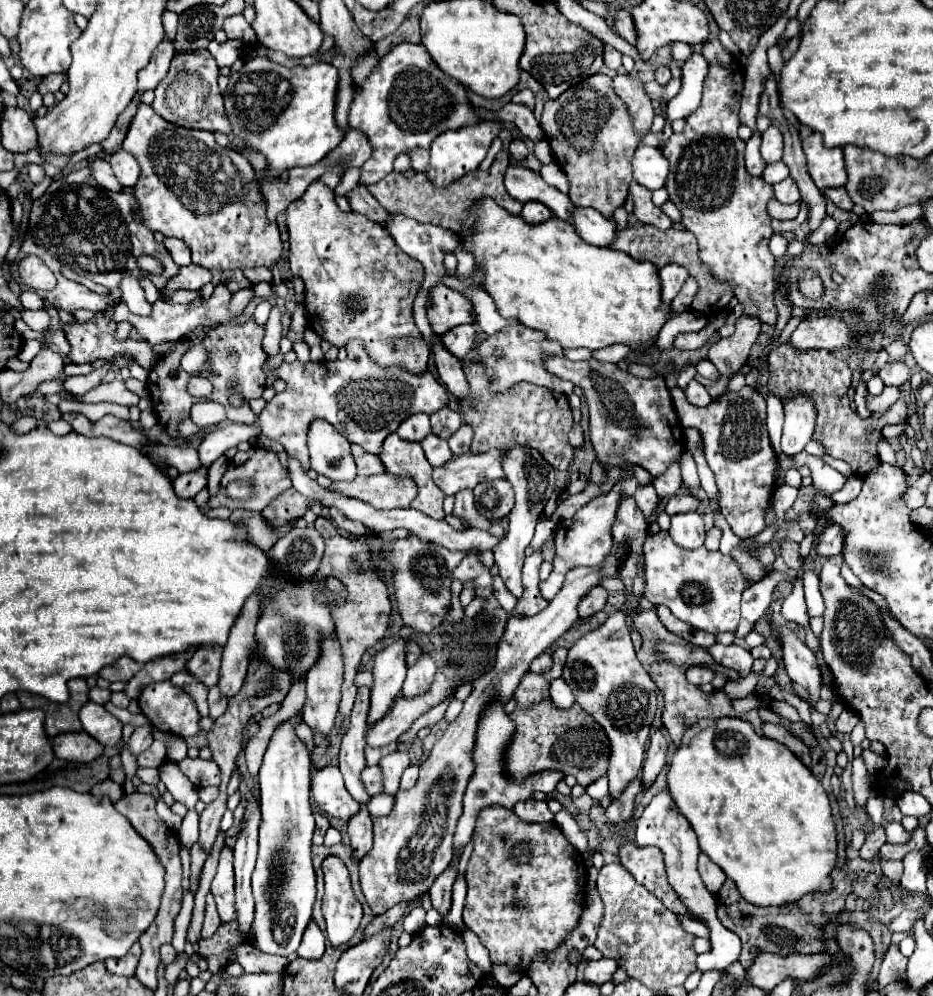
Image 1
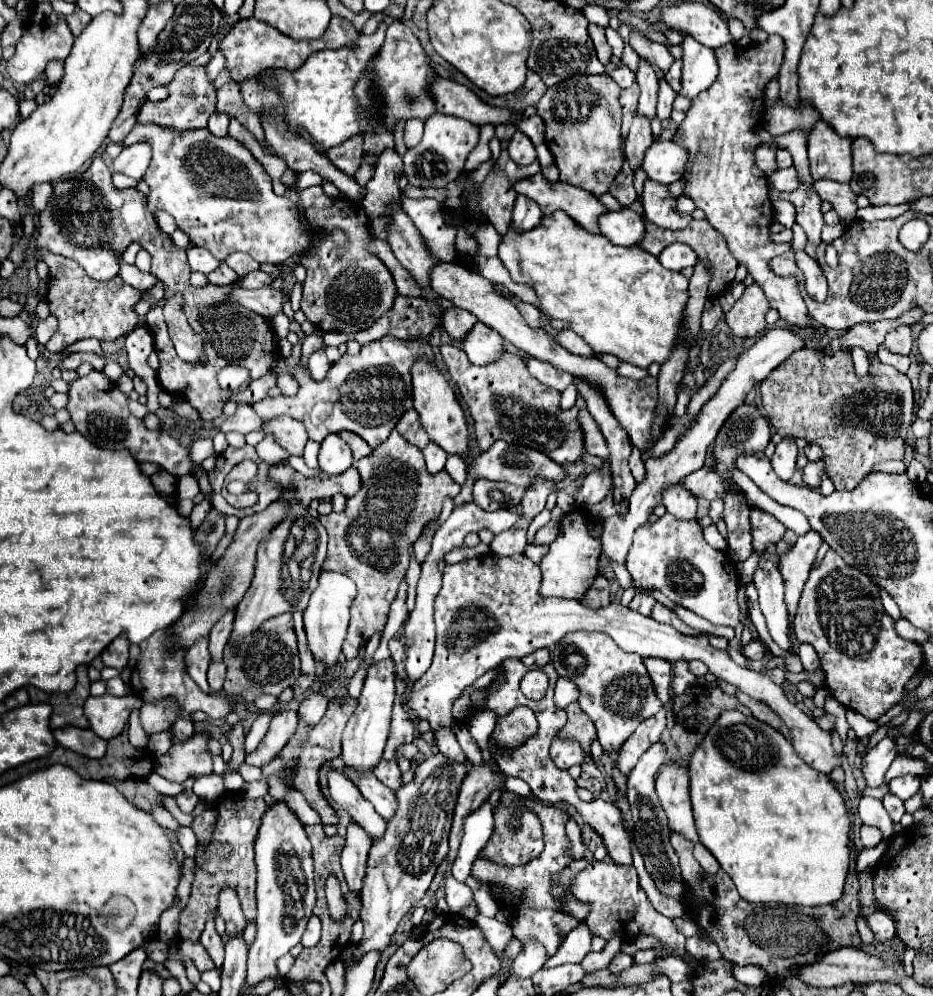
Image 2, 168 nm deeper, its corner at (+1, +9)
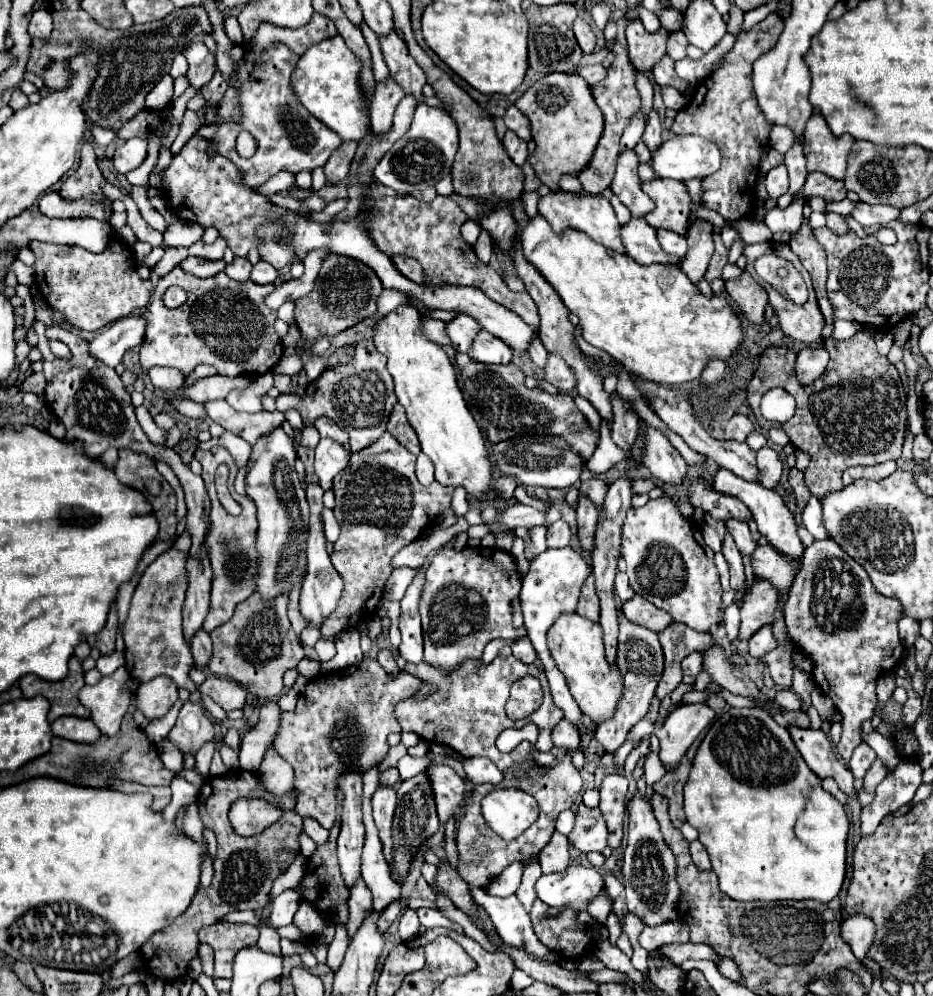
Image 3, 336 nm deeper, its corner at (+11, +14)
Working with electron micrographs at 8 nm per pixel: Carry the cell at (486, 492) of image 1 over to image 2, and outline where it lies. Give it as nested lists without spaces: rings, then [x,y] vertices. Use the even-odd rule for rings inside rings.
[[[478,479],[474,483],[474,503],[484,507],[484,511],[498,511],[498,509],[516,509],[520,505],[520,497],[524,487]]]

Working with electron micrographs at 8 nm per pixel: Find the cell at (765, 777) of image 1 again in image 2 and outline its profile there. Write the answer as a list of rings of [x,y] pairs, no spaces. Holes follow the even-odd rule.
[[[724,711],[718,717],[718,721],[710,727],[706,737],[700,741],[696,751],[692,753],[686,769],[690,775],[690,797],[692,797],[692,809],[694,809],[700,843],[718,859],[720,867],[730,875],[730,879],[734,881],[742,899],[755,904],[806,905],[806,907],[826,905],[826,903],[834,903],[840,899],[842,887],[844,887],[844,877],[848,873],[848,863],[850,863],[850,849],[848,849],[850,821],[848,821],[848,811],[846,811],[844,799],[834,789],[828,775],[812,769],[810,765],[804,765],[804,761],[800,761],[800,757],[796,757],[792,743],[782,733],[778,733],[770,725],[764,725],[762,721],[756,721],[754,717],[744,717],[740,711]]]

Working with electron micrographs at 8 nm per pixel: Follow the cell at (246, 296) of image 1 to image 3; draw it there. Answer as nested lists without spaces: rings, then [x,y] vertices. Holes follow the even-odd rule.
[[[260,260],[260,262],[252,268],[252,276],[250,276],[250,280],[252,280],[254,284],[272,284],[276,278],[278,278],[278,270],[276,270],[272,264],[264,262],[264,260]]]

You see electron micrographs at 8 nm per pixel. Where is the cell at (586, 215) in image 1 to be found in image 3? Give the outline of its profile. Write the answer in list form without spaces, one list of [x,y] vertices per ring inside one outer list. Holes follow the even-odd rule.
[[[632,218],[626,226],[622,226],[622,242],[638,264],[680,264],[682,258],[674,254],[666,254],[660,248],[656,238],[656,230],[642,218]]]

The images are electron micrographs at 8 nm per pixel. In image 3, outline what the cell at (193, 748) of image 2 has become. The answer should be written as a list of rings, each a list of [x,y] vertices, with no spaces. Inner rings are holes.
[[[186,702],[168,736],[184,754],[196,754],[200,746],[214,738],[214,722],[202,704]]]

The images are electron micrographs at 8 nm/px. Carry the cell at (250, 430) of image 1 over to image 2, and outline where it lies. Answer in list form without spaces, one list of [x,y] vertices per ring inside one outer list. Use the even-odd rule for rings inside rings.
[[[238,405],[236,413],[232,417],[226,417],[224,423],[220,425],[222,433],[238,431],[238,433],[250,433],[250,431],[260,431],[262,429],[262,419],[256,415],[252,405]]]

